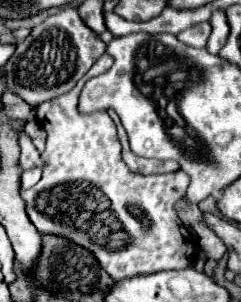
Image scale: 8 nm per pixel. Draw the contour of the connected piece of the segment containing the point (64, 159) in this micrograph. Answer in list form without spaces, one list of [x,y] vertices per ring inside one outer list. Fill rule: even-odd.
[[[104,53],[92,65],[92,69],[80,79],[80,83],[68,91],[66,95],[44,101],[36,107],[36,119],[46,129],[46,149],[40,155],[44,161],[42,179],[22,191],[22,199],[26,201],[26,211],[30,221],[36,225],[40,233],[64,237],[84,249],[88,249],[100,267],[112,275],[112,279],[126,279],[128,275],[146,275],[166,269],[186,269],[196,259],[196,241],[190,231],[182,225],[176,203],[184,197],[188,189],[190,177],[180,169],[164,174],[140,175],[132,173],[122,161],[122,147],[116,137],[116,127],[108,113],[100,111],[98,115],[80,115],[78,113],[78,95],[82,85],[112,67],[114,59]]]

